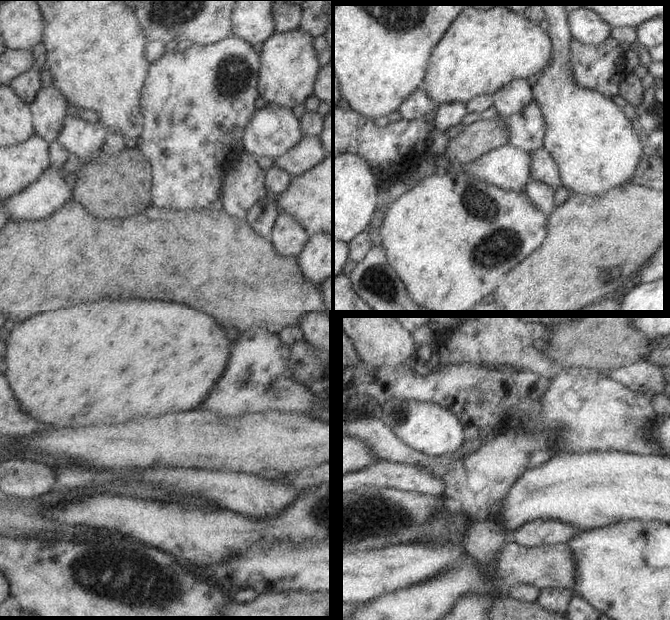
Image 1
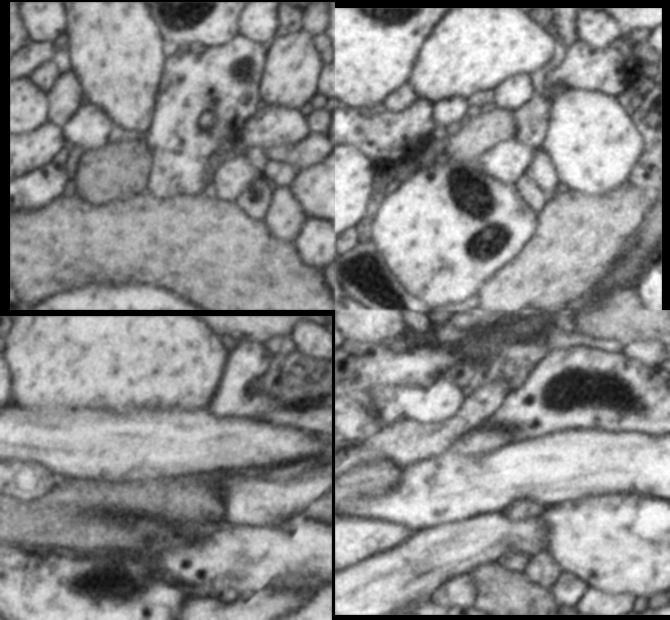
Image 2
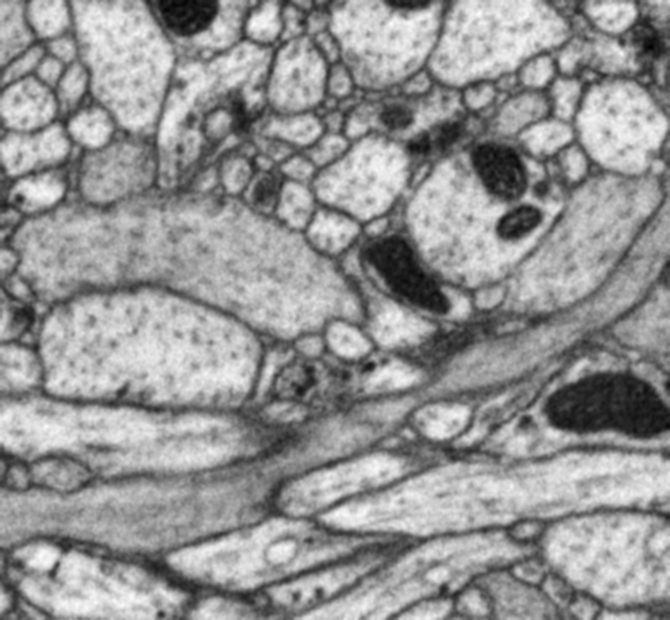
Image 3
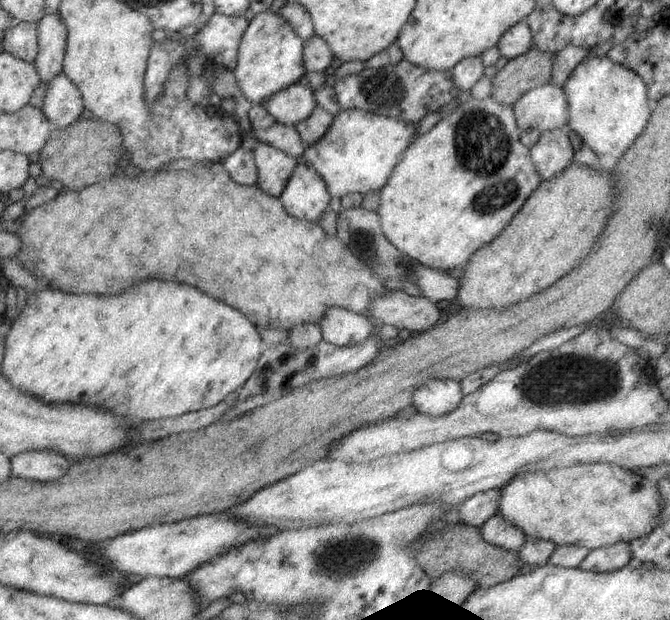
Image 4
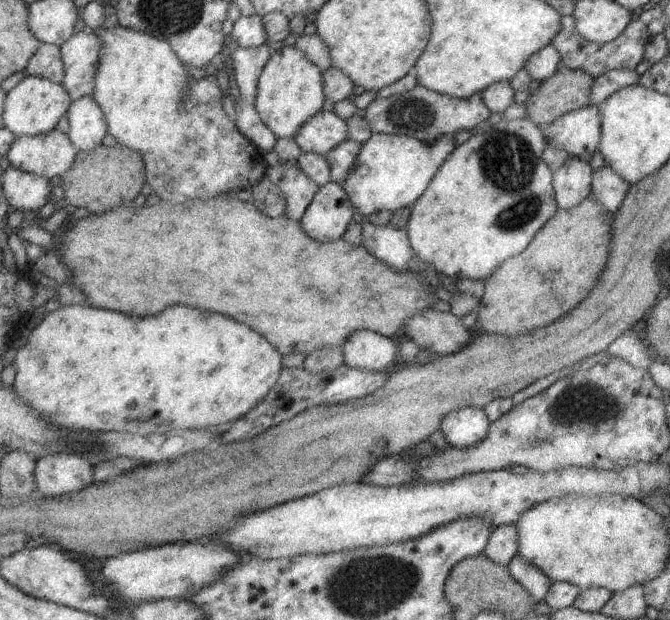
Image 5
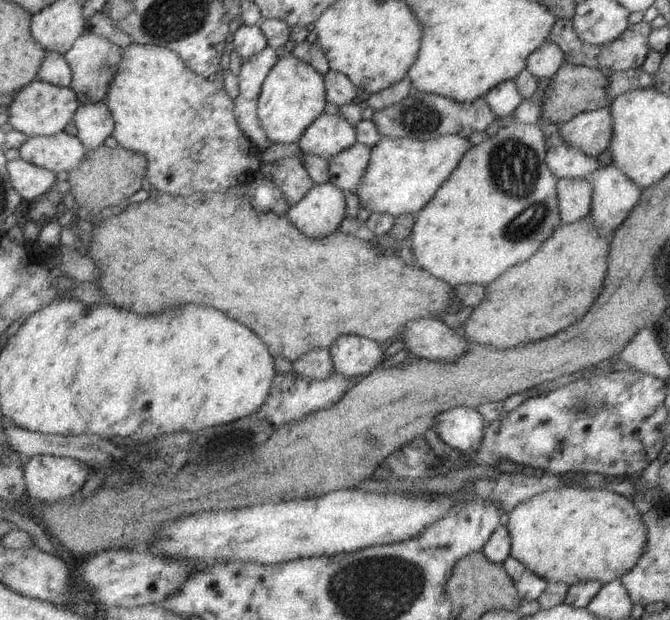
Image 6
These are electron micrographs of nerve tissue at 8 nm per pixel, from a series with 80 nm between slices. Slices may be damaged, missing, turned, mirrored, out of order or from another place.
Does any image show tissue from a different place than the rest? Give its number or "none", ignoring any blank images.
none

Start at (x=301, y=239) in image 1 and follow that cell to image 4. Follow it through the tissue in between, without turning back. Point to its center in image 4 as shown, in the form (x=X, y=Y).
(x=275, y=168)

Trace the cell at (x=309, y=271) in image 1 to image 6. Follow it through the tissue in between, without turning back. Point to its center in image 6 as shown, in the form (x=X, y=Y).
(x=318, y=216)

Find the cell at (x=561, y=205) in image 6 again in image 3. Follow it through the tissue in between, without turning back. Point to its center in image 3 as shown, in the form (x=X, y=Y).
(x=574, y=162)

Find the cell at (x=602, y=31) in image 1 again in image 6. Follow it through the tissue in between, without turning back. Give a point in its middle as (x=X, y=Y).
(x=598, y=20)

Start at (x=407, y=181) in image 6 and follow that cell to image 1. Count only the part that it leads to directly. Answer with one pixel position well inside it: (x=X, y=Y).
(x=340, y=199)

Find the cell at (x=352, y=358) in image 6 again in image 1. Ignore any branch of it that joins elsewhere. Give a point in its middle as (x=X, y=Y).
(x=320, y=332)

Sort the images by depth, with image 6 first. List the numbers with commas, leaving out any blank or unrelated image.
6, 5, 4, 3, 2, 1

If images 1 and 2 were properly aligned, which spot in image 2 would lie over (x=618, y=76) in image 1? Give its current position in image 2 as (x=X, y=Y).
(x=627, y=78)

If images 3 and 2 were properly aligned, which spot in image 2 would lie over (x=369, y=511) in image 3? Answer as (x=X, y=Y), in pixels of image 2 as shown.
(x=356, y=502)

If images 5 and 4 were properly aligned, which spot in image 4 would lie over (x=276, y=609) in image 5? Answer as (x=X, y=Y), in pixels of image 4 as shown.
(x=253, y=585)

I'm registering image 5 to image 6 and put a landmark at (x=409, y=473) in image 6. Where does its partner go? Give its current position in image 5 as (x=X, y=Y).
(x=414, y=473)

